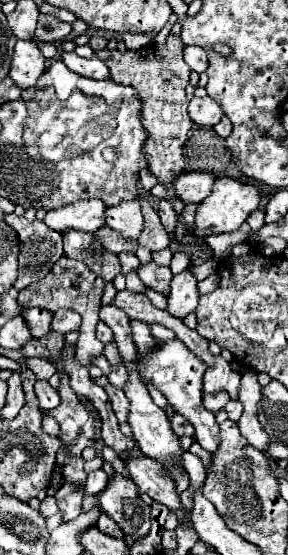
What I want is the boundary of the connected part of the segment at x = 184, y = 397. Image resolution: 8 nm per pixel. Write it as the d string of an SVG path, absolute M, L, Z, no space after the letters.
M176 338L166 342L158 340L156 346L152 346L146 354L138 354L136 370L142 384L152 384L156 390L160 390L168 398L174 412L182 414L194 426L200 446L208 452L214 452L218 446L218 422L214 418L214 412L208 412L202 404L202 380L208 366L196 354L192 354L184 342Z

